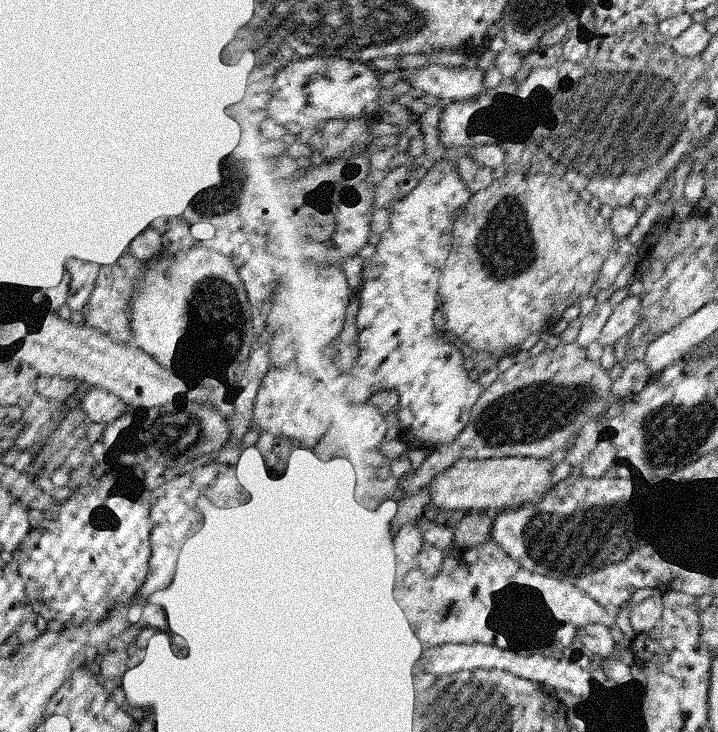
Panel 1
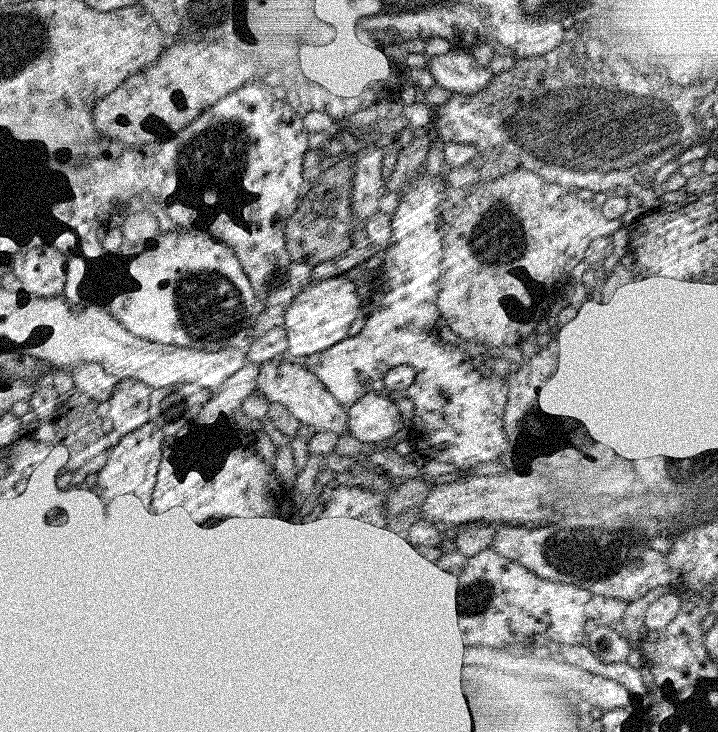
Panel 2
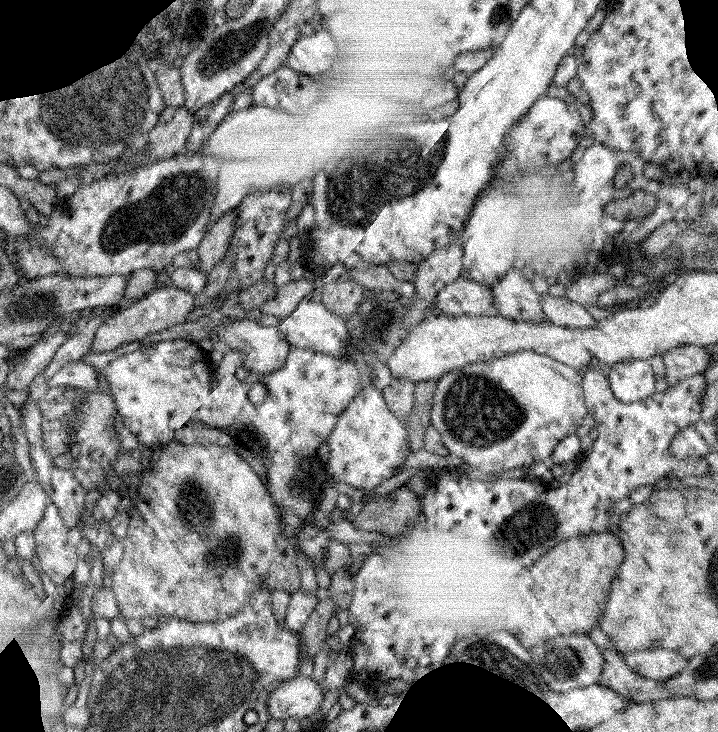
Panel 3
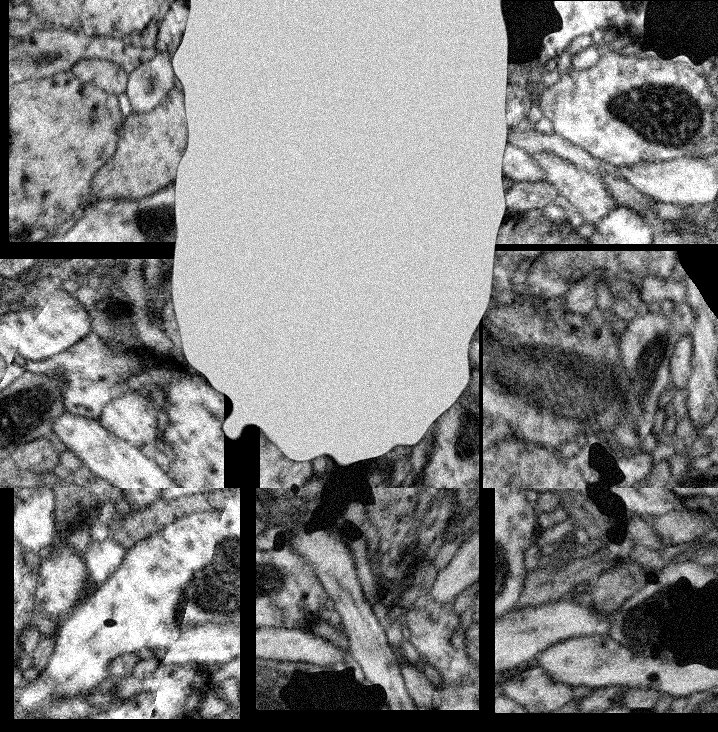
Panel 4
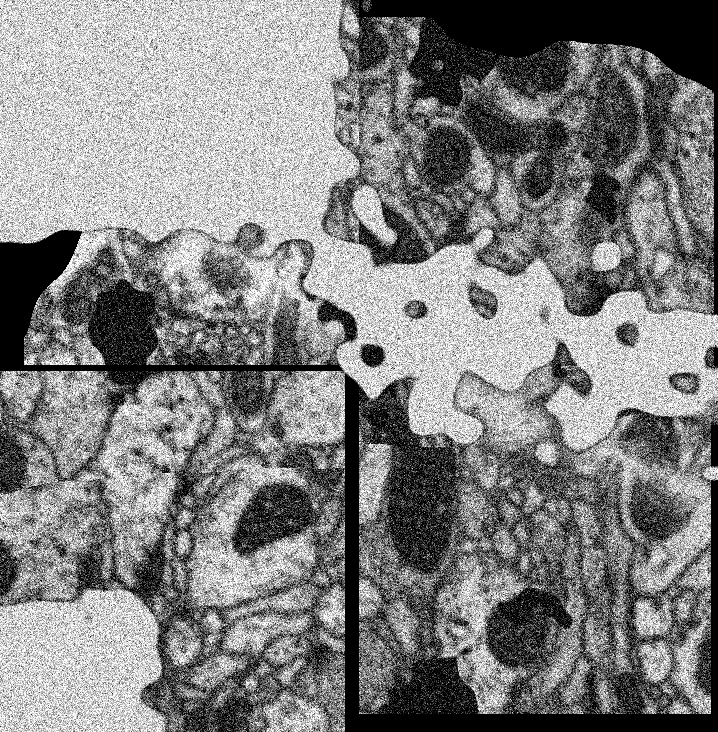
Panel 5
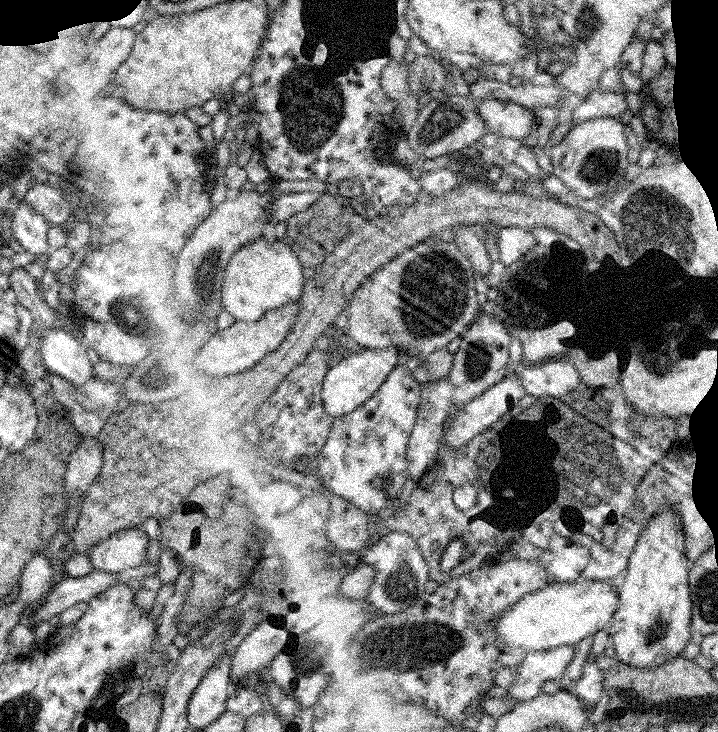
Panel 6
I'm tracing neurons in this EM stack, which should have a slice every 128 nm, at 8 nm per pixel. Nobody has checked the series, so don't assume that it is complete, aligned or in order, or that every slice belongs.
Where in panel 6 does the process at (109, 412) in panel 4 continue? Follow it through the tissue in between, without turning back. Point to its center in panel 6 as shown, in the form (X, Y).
(352, 381)

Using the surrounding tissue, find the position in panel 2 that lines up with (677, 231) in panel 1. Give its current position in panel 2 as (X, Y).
(659, 214)

